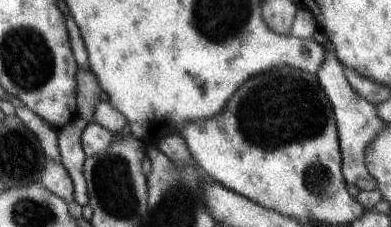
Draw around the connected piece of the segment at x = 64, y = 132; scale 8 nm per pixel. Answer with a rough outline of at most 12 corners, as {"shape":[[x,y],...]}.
{"shape":[[76,116],[58,132],[62,165],[74,200],[88,210],[81,137],[89,123]]}

